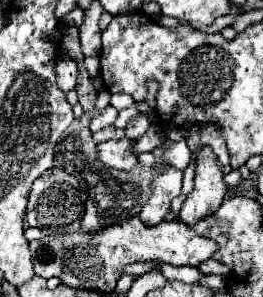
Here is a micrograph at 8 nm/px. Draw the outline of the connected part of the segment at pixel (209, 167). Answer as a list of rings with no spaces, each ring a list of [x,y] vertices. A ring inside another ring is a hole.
[[[200,146],[196,150],[196,176],[194,190],[186,196],[178,218],[192,226],[196,220],[214,212],[228,192],[228,184],[224,182],[222,164],[218,162],[214,150],[210,146]]]

